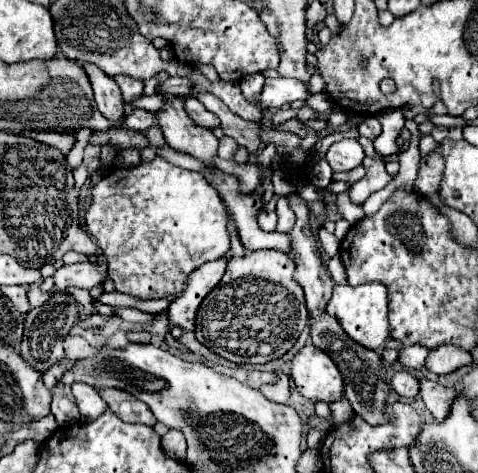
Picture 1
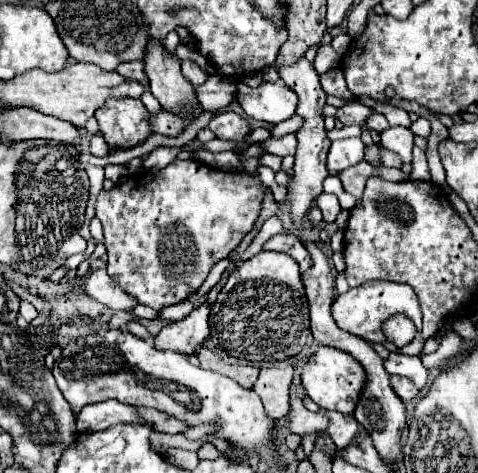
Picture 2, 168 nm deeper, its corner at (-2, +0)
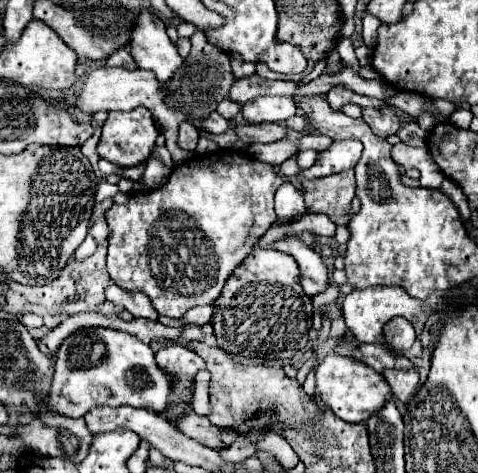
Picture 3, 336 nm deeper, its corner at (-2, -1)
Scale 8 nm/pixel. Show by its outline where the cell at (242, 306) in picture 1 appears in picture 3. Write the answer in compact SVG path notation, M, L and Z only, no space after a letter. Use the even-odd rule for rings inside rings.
M254 247L254 251L238 265L238 269L232 271L232 275L228 277L220 297L214 301L214 315L212 315L212 327L214 327L214 337L216 337L216 345L230 353L230 355L246 355L246 357L252 357L252 359L290 359L294 357L294 353L302 347L306 347L308 343L308 331L312 327L312 299L302 291L300 287L300 281L298 281L298 263L294 261L294 257L286 255L286 253L280 253L276 249L260 249L260 247Z

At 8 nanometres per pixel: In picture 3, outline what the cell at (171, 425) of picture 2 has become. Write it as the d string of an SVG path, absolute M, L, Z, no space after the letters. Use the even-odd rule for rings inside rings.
M192 409L182 413L178 421L172 421L172 425L184 433L186 437L190 439L196 439L198 443L206 445L206 447L212 447L212 449L222 449L222 441L220 441L220 433L218 433L218 427L212 425L206 417L200 417L196 415Z

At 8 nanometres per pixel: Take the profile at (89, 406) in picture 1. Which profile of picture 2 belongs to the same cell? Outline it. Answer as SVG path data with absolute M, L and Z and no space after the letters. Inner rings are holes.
M108 400L100 404L90 404L78 414L78 432L98 432L114 424L146 424L138 410L128 404L118 404L118 400Z

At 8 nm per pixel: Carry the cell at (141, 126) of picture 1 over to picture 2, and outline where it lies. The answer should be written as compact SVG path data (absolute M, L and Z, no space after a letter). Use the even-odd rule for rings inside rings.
M158 112L158 116L150 116L150 124L152 124L152 130L158 132L158 134L164 134L164 136L180 136L186 128L186 122L184 120L178 120L178 116L174 116L172 112Z

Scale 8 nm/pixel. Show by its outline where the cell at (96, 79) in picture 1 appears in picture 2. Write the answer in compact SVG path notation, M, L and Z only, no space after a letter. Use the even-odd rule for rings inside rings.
M108 98L106 104L96 110L100 132L110 150L126 150L146 142L152 134L148 118L150 114L144 108L142 100L132 98Z

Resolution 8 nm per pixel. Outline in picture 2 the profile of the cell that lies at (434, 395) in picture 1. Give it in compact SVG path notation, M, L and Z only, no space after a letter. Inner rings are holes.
M392 352L384 360L384 368L386 368L388 374L396 374L396 376L410 378L418 388L424 388L426 386L428 370L424 368L420 356L404 356L400 352Z

